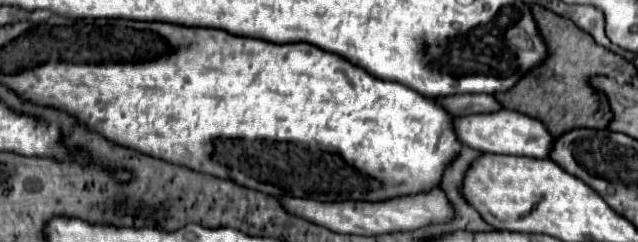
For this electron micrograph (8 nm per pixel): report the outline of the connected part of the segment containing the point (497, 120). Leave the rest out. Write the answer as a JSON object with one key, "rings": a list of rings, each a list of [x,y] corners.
{"rings":[[[498,110],[496,114],[472,114],[468,118],[454,118],[454,128],[458,140],[490,154],[512,154],[512,156],[530,156],[530,158],[550,158],[554,148],[554,138],[546,126],[536,118],[530,118],[512,110]]]}

